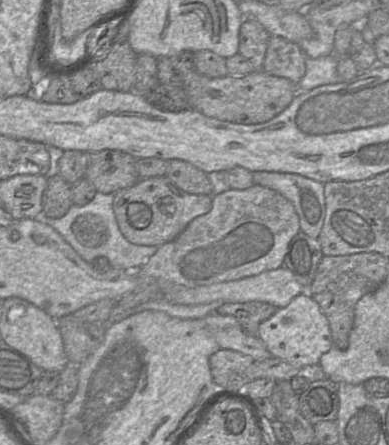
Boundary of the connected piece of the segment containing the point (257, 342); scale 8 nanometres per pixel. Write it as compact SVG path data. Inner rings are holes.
M216 310L203 320L213 333L219 348L249 355L258 362L272 357L264 342L258 336L246 334L235 317L221 315Z

